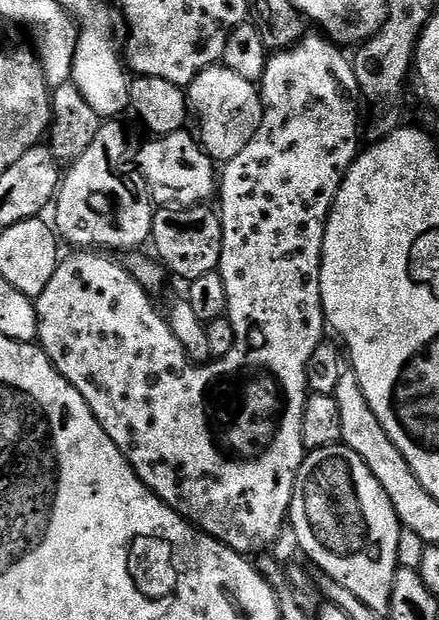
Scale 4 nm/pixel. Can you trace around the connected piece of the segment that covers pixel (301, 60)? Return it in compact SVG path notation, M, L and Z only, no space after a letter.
M313 32L307 33L294 46L288 47L287 50L279 50L269 55L266 71L260 83L260 117L256 123L256 129L251 134L248 144L244 144L244 148L236 155L232 156L232 160L228 160L221 167L220 181L216 186L217 201L222 201L220 205L220 217L222 220L222 251L220 252L220 264L217 271L219 276L224 280L224 292L228 292L228 304L226 305L226 317L229 318L232 328L234 329L234 343L232 348L226 353L223 358L213 359L205 364L190 364L187 365L187 370L178 370L184 363L184 355L182 352L182 345L176 340L175 334L171 331L169 321L162 315L156 312L155 306L152 304L148 292L143 289L141 285L135 280L130 273L127 272L125 265L121 261L113 262L113 257L107 256L102 252L70 252L70 254L61 259L56 268L56 272L52 272L52 280L48 280L48 288L44 288L44 292L36 299L36 309L38 312L38 336L37 341L40 343L43 352L50 357L50 363L57 368L64 376L64 380L68 380L68 384L72 384L72 388L76 388L76 392L80 392L80 396L84 396L84 400L88 404L88 408L96 416L96 420L100 424L100 428L104 432L108 432L108 436L112 440L112 444L116 444L116 448L120 448L120 452L128 460L128 464L136 472L136 476L140 476L140 480L147 488L154 493L164 504L168 504L174 511L180 515L181 518L186 519L191 526L198 527L203 534L212 536L216 540L220 540L228 548L232 548L237 554L245 554L247 556L253 555L253 550L262 550L265 546L270 546L278 538L278 533L282 530L282 525L285 527L288 522L288 515L290 512L290 505L292 504L292 496L294 495L294 485L296 484L296 476L298 469L302 463L302 459L306 457L308 451L304 440L302 439L302 420L304 412L304 404L306 403L306 395L308 387L306 385L306 369L310 363L310 358L318 351L319 346L323 345L324 338L322 338L322 326L327 325L325 314L322 313L322 297L320 296L320 264L322 263L322 245L324 244L324 232L326 231L326 220L330 217L330 210L334 207L334 198L338 195L338 189L342 186L342 176L345 174L347 168L354 162L360 153L360 145L358 146L358 114L356 109L355 98L358 94L358 81L356 80L356 72L354 71L354 63L349 57L345 58L342 55L343 47L330 41L329 38L323 36L321 33Z

